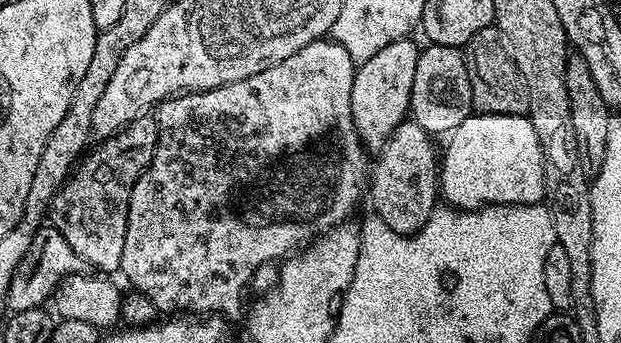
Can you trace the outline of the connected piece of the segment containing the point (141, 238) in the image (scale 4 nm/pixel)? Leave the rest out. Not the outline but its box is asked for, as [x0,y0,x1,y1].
[119,37,367,321]

